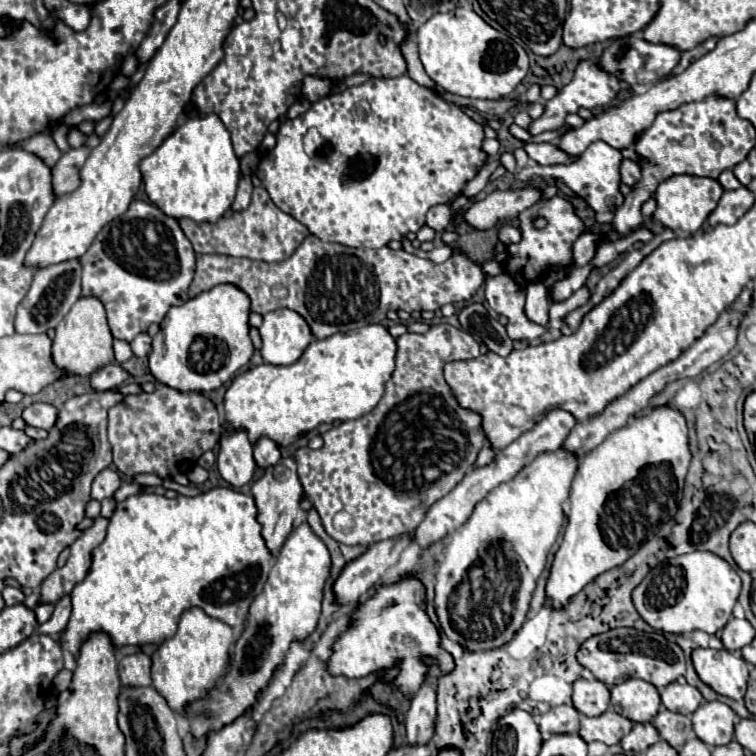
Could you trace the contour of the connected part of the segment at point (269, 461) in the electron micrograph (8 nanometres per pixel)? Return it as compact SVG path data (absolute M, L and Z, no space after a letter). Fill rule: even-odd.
M261 438L255 446L255 462L259 468L269 468L273 464L277 464L277 460L281 458L279 454L279 446L269 440L269 438Z

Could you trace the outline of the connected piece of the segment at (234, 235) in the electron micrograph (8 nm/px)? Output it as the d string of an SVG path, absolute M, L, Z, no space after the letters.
M263 186L253 190L249 208L241 212L229 212L219 222L191 222L179 220L181 230L191 240L197 254L227 254L227 256L243 256L251 260L265 260L265 262L281 262L287 260L297 246L309 236L309 230L297 222L293 216L281 212L269 198Z

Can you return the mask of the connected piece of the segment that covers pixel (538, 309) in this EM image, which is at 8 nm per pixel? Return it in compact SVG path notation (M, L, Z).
M541 280L527 284L525 314L529 320L547 328L547 324L549 324L549 300L547 300L547 288L543 286Z

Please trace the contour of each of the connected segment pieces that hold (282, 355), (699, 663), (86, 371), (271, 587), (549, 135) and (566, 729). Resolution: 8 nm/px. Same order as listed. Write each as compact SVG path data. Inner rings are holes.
M289 308L265 314L259 332L263 338L261 356L267 364L275 366L287 366L299 360L313 338L305 318Z
M695 648L693 666L699 678L711 686L717 694L743 700L747 690L749 668L741 656L735 656L729 650L711 650L711 648Z
M79 298L71 312L55 328L51 360L55 368L63 370L65 376L91 376L95 370L111 364L113 356L113 336L107 326L105 308L97 298Z
M307 522L295 526L281 546L279 556L275 558L263 592L251 604L249 620L233 648L235 658L223 676L221 686L215 686L207 698L197 700L187 708L191 732L197 738L219 730L225 724L231 724L237 716L247 712L255 704L257 692L267 686L271 674L279 664L283 664L289 642L303 640L315 630L321 614L323 584L329 576L329 568L331 556L327 546L313 534Z
M564 126L563 128L556 131L546 131L539 135L533 136L531 138L531 141L535 143L549 142L557 144L559 142L559 136L561 136L561 134L564 134L569 129L570 127Z
M571 704L555 706L539 718L541 734L571 734L579 730L581 714Z

